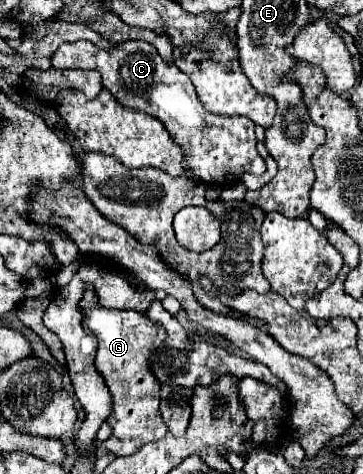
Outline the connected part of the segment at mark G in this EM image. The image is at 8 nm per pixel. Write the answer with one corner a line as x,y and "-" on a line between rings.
92,287
86,289
86,295
82,299
82,311
84,329
98,337
96,369
100,371
112,393
112,413
108,417
112,435
102,443
102,449
104,453
114,453
116,457
134,455
140,447
156,443
168,433
158,413
160,383
154,381
150,369
150,351
164,343
164,329
136,311
100,307

